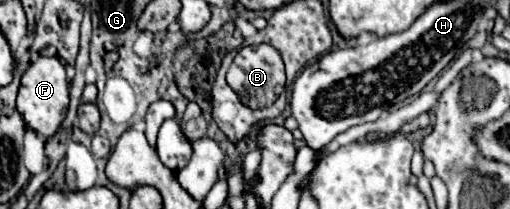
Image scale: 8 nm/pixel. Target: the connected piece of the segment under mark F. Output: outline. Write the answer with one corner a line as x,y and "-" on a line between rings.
41,56
37,62
33,62
27,68
27,72
21,78
17,110
21,112
25,124
31,130
49,138
57,132
57,128
65,120
67,106
69,106
69,82
67,82
67,74
65,74
65,64
57,56

